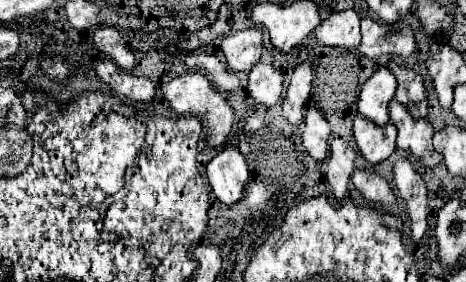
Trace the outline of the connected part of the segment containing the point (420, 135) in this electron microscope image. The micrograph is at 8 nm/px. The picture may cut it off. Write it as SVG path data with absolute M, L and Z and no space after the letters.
M395 100L389 104L389 118L397 128L397 148L413 156L421 166L435 166L441 162L441 156L433 150L431 138L433 128L427 120L413 120L405 106Z

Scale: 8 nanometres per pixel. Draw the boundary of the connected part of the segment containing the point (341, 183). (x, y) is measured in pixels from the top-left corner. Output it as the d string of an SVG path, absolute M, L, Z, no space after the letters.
M337 138L331 142L331 156L327 160L327 180L329 180L337 200L341 200L347 192L347 184L355 170L355 166L353 166L355 156L357 156L355 150L349 144L345 144L343 140Z

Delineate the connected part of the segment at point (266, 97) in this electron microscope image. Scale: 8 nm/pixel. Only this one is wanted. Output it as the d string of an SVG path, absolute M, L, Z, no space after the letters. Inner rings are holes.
M255 64L249 72L249 94L255 102L265 106L275 106L283 92L283 76L269 64Z

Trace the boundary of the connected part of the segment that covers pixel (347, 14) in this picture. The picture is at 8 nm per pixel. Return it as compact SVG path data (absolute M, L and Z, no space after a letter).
M353 10L333 14L317 26L315 38L321 46L339 48L341 52L355 54L359 48L359 42L361 42L359 20L361 18Z

